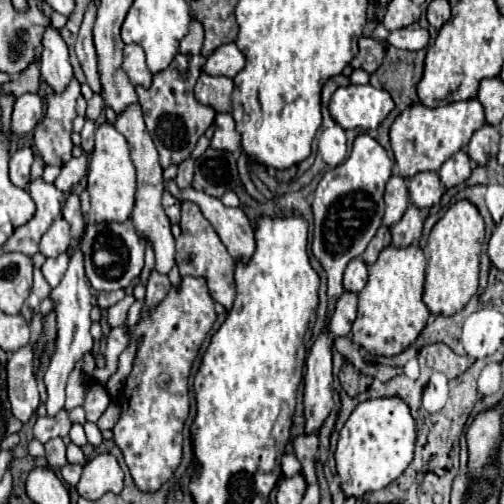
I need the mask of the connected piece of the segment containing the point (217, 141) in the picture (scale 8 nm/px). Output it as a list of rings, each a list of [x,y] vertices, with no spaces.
[[[217,114],[215,118],[215,134],[211,138],[211,148],[235,152],[239,148],[241,136],[235,130],[235,122],[231,114]]]

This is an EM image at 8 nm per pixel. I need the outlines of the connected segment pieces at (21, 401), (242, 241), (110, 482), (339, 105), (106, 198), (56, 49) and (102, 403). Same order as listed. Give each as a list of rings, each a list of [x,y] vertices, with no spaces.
[[[35,314],[31,322],[31,340],[27,346],[11,354],[7,360],[7,396],[11,402],[13,416],[27,422],[39,406],[39,390],[35,382],[35,342],[41,338],[43,324],[41,314]]]
[[[165,180],[165,190],[175,196],[179,202],[193,202],[199,206],[201,214],[213,226],[227,252],[241,262],[247,262],[255,250],[253,226],[241,208],[227,208],[219,198],[213,198],[205,192],[197,192],[191,186],[179,190],[175,180]]]
[[[99,454],[91,458],[77,482],[79,496],[87,500],[99,500],[107,492],[119,494],[123,490],[123,470],[117,464],[115,456]]]
[[[371,84],[365,86],[347,86],[337,88],[331,96],[329,112],[333,120],[345,128],[363,128],[371,130],[377,128],[387,114],[393,110],[393,100],[387,90],[373,88]]]
[[[107,122],[97,128],[95,134],[95,150],[89,160],[89,184],[87,190],[91,194],[91,210],[89,220],[93,222],[125,222],[131,216],[135,202],[135,168],[129,158],[129,144],[123,134],[109,126]]]
[[[51,24],[43,34],[43,52],[41,52],[41,76],[53,90],[65,90],[69,78],[73,78],[73,70],[69,64],[67,44],[63,42],[57,28]]]
[[[89,382],[87,384],[87,398],[85,398],[85,404],[83,404],[86,420],[89,422],[97,422],[99,416],[105,412],[105,408],[109,406],[110,402],[111,398],[108,392],[101,384]]]

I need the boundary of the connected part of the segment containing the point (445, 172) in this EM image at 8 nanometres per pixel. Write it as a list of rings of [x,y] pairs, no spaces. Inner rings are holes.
[[[459,150],[447,162],[443,162],[443,166],[439,170],[439,176],[441,176],[441,182],[447,188],[453,188],[457,184],[463,184],[471,176],[471,170],[473,170],[471,168],[471,158],[467,156],[465,150]]]

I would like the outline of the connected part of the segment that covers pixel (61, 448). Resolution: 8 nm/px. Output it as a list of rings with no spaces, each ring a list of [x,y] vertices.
[[[51,438],[47,444],[45,444],[45,456],[47,456],[47,462],[49,466],[53,468],[61,468],[67,464],[67,458],[65,458],[65,444],[61,438]]]

